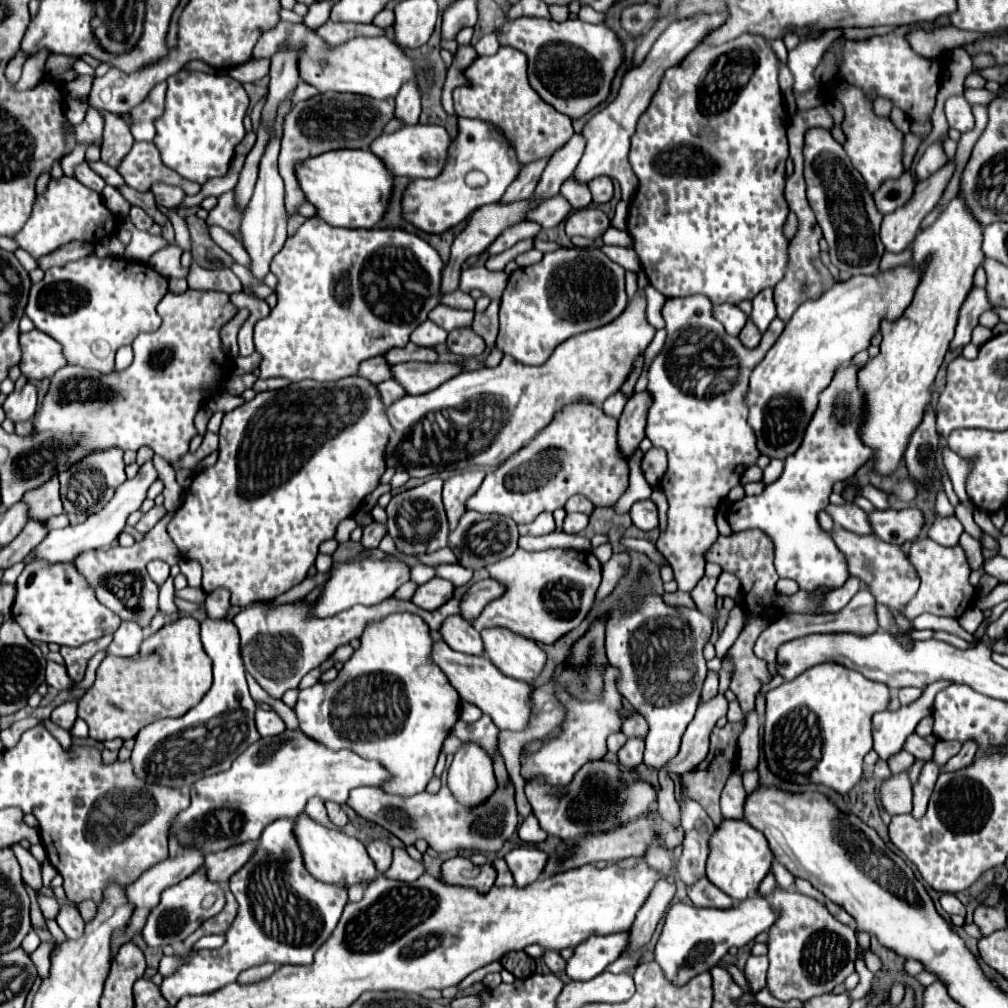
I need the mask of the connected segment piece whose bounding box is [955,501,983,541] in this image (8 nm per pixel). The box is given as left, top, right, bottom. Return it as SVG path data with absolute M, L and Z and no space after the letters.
M959 501L959 505L955 507L955 516L959 519L959 521L961 521L965 531L980 541L983 532L974 521L973 512L975 508L976 507L973 505L972 501L971 507Z

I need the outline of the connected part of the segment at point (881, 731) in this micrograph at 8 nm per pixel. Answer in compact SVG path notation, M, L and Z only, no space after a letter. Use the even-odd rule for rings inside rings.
M929 684L915 703L901 707L899 711L881 711L873 715L873 749L883 761L889 761L901 751L903 741L915 731L917 723L931 713L933 697L943 687L947 685Z

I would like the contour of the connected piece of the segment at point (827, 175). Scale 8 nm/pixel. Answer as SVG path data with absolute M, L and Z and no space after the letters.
M813 127L805 135L805 181L807 199L811 209L817 213L817 223L823 229L823 237L829 243L831 263L839 271L853 275L877 275L879 261L885 253L885 245L879 237L883 215L879 213L873 193L867 189L865 179L853 167L845 149L833 139L829 129Z

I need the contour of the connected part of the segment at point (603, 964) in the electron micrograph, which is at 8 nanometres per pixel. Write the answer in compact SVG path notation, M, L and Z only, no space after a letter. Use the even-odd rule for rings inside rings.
M615 933L605 937L591 937L583 945L575 947L573 957L567 961L567 975L571 979L593 979L607 969L627 945L627 933Z

